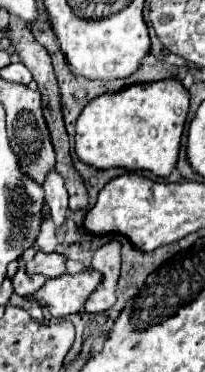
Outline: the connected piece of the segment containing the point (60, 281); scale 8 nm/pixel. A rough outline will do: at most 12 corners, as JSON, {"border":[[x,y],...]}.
{"border":[[97,270],[49,279],[34,300],[55,318],[77,314],[99,288]]}

